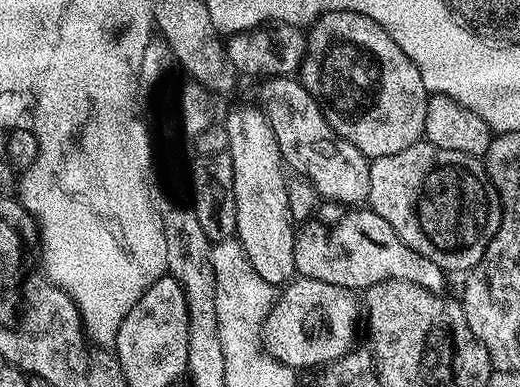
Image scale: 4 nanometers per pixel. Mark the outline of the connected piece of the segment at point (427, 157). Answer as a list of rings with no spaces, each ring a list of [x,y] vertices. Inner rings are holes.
[[[427,139],[414,142],[406,147],[406,151],[398,151],[398,155],[382,155],[371,162],[367,204],[394,227],[394,231],[410,248],[449,274],[463,274],[480,262],[504,214],[500,210],[498,191],[492,186],[481,158],[471,157],[462,151],[439,149]]]

